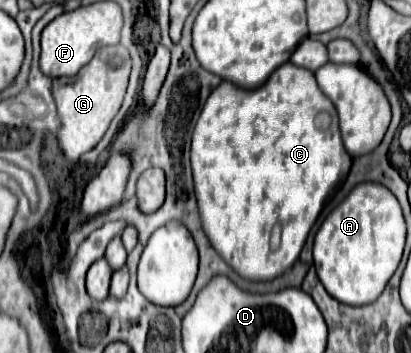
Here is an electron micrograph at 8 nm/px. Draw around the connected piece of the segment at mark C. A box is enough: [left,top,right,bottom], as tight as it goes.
[190,62,352,280]

